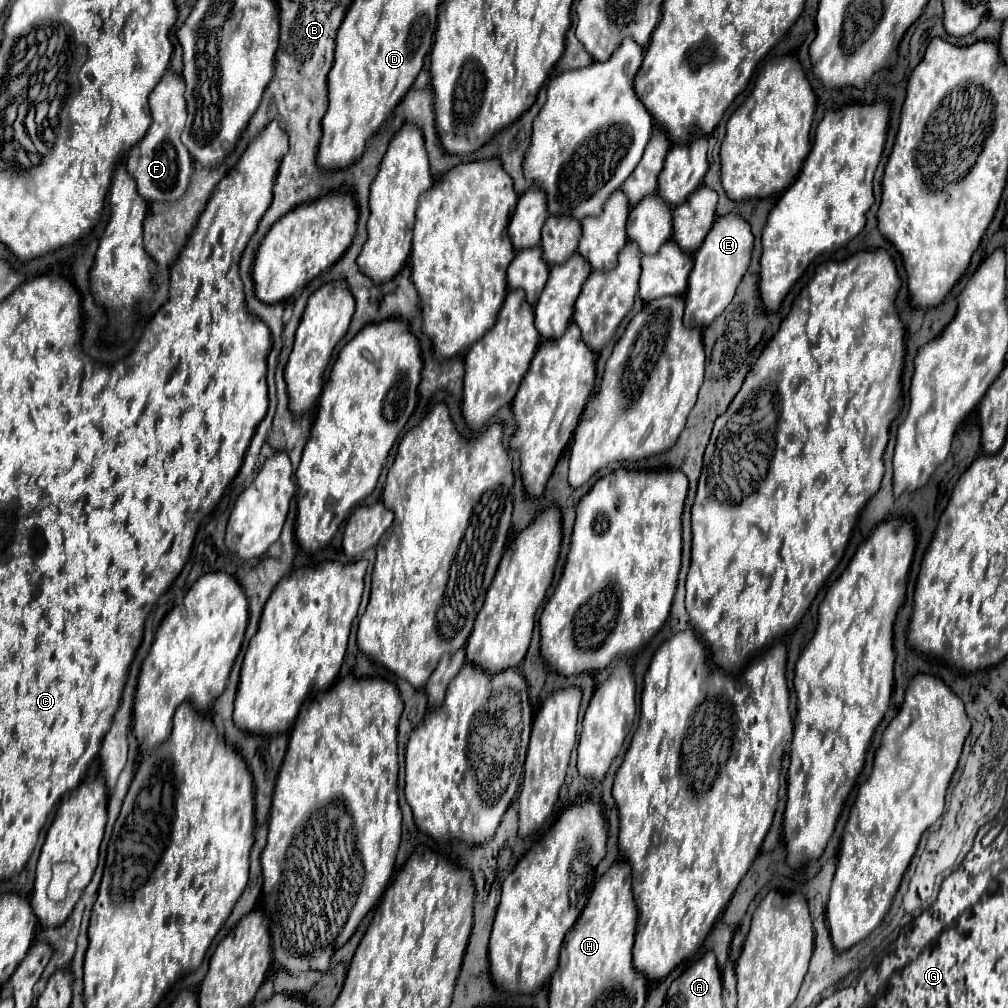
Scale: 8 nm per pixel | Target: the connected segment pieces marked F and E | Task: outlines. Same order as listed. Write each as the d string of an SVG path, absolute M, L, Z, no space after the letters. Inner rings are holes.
M172 69L164 73L160 83L150 93L150 111L152 111L154 123L148 129L146 137L138 145L134 145L130 153L126 155L126 167L128 167L128 173L136 179L138 193L142 195L142 199L146 199L148 203L152 201L172 203L184 195L190 173L192 173L192 157L186 145L180 141L184 123L186 123L184 81Z
M728 213L714 221L714 229L710 229L706 241L694 257L694 269L688 279L684 323L708 327L730 305L738 283L748 271L752 259L752 241L754 237L750 233L750 225L740 215Z

